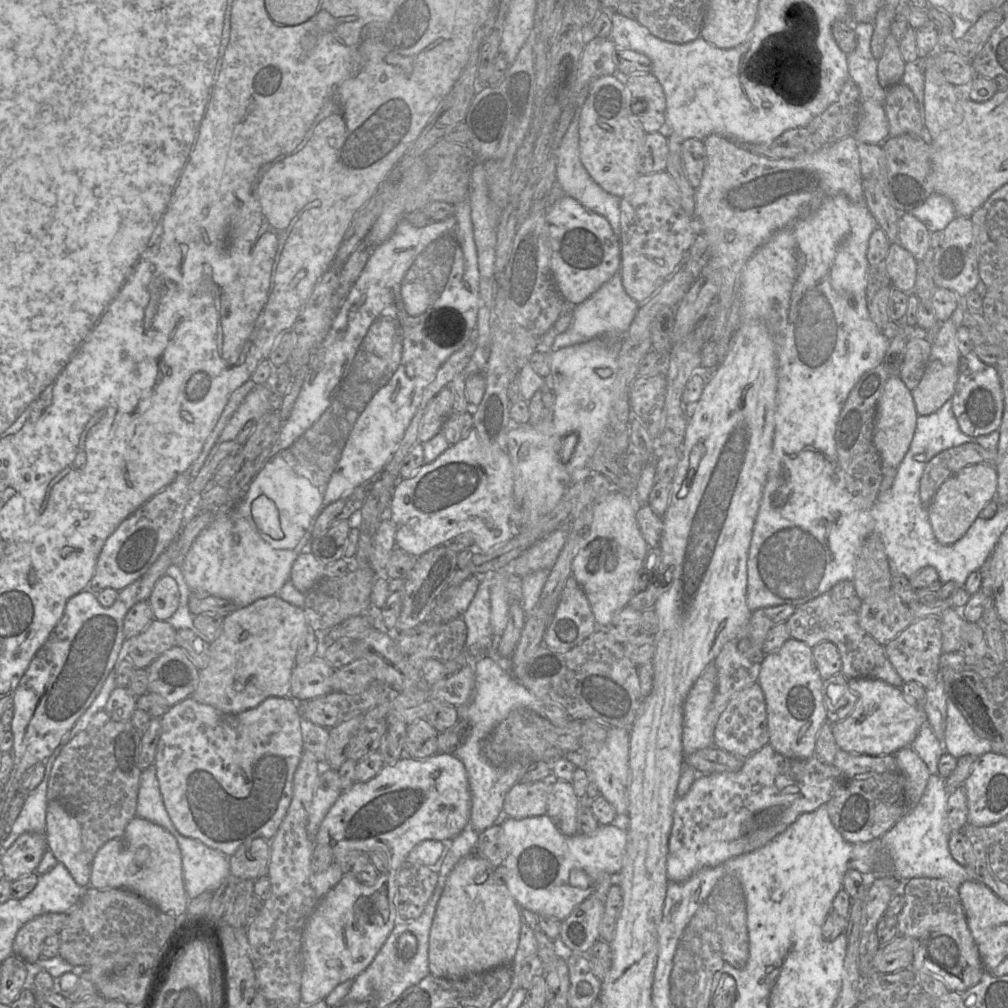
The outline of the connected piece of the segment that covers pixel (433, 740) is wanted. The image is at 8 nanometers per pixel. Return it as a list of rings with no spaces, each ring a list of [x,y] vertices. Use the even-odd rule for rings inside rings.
[[[425,720],[407,725],[404,740],[404,755],[424,759],[438,753],[439,732]]]

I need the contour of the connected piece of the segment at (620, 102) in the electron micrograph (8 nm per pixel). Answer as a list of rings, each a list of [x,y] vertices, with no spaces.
[[[602,76],[588,88],[579,120],[579,155],[591,178],[607,193],[622,198],[639,173],[637,162],[646,133],[631,110],[631,93],[616,77]]]

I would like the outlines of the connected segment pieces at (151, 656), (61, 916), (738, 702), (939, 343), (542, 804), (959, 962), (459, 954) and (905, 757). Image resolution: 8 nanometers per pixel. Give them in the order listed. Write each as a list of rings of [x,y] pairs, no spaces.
[[[154,620],[131,640],[129,659],[136,669],[145,669],[165,651],[176,646],[177,630],[167,621]]]
[[[46,913],[24,924],[17,932],[12,945],[12,955],[26,964],[36,964],[42,958],[44,940],[60,932],[65,926],[67,913]]]
[[[758,683],[739,691],[721,713],[714,729],[713,746],[743,759],[769,744],[766,701]]]
[[[951,320],[941,323],[939,333],[931,345],[928,364],[918,386],[911,392],[919,416],[930,415],[952,398],[959,374],[960,353],[956,344],[958,326]]]
[[[550,781],[518,782],[507,793],[503,817],[524,819],[547,814]]]
[[[913,878],[902,883],[901,893],[905,903],[897,917],[898,936],[915,942],[910,969],[914,973],[936,976],[949,992],[965,992],[978,984],[985,970],[958,890],[940,879]]]
[[[472,853],[448,875],[429,935],[429,970],[433,976],[455,980],[511,964],[519,944],[522,915],[507,886],[497,884],[492,871],[486,859]]]
[[[910,746],[896,751],[894,757],[904,777],[906,811],[911,810],[921,799],[930,772],[924,761]]]

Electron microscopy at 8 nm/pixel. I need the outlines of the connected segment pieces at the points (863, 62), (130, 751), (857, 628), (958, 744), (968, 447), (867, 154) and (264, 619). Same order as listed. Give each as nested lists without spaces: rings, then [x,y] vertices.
[[[858,23],[853,25],[857,36],[857,47],[847,54],[847,64],[850,78],[858,86],[861,101],[871,98],[884,103],[887,89],[878,81],[876,60],[871,51],[871,39],[874,32],[873,23]]]
[[[102,710],[96,713],[86,729],[64,746],[54,761],[48,779],[47,800],[59,802],[79,822],[82,844],[89,863],[92,863],[96,853],[105,843],[123,836],[128,823],[137,817],[136,808],[142,774],[139,768],[142,735],[131,722],[115,721]]]
[[[824,593],[798,607],[786,621],[790,638],[803,641],[813,648],[822,641],[834,643],[840,653],[841,673],[849,680],[854,678],[875,678],[894,687],[904,683],[885,653],[885,646],[879,644],[859,625],[861,600],[852,596],[848,600],[834,601],[830,593]]]
[[[950,698],[946,699],[946,729],[942,739],[945,752],[955,758],[964,755],[979,757],[992,751],[990,743],[980,737],[969,726],[964,716]]]
[[[965,443],[934,456],[920,480],[920,500],[928,507],[940,486],[963,468],[974,464],[995,465],[997,450],[988,450],[976,443]]]
[[[857,143],[864,204],[889,242],[898,242],[900,213],[892,205],[885,180],[885,154],[880,144]]]
[[[278,595],[261,598],[224,617],[220,635],[210,644],[210,662],[200,670],[199,683],[190,696],[224,713],[240,713],[260,705],[270,697],[289,697],[291,676],[301,640],[312,631],[303,608],[282,600]]]

